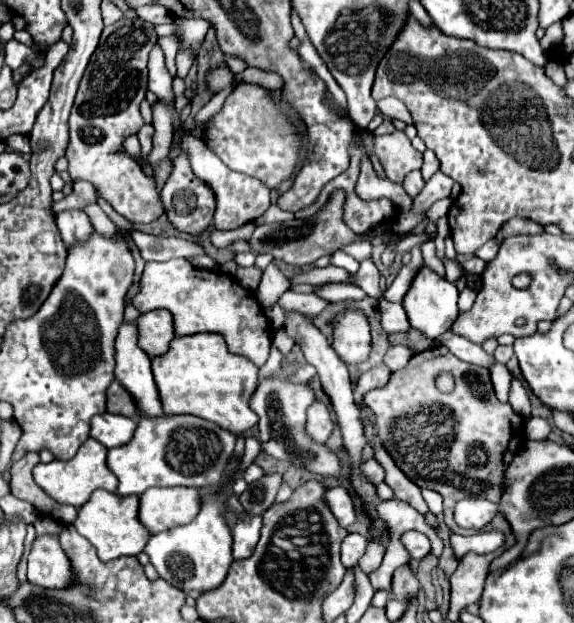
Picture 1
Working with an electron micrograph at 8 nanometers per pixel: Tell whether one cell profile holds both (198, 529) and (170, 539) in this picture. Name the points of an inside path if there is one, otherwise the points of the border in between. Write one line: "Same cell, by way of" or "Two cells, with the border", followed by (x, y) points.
Same cell, by way of (184, 536)

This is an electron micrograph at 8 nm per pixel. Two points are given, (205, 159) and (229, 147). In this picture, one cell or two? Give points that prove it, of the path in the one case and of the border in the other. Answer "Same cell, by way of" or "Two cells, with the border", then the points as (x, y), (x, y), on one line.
Two cells, with the border (205, 140), (206, 145), (231, 170), (258, 178), (270, 189)

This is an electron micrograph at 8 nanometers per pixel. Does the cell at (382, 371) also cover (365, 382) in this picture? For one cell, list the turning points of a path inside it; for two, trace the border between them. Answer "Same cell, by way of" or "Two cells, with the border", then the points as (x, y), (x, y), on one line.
Same cell, by way of (375, 381)

